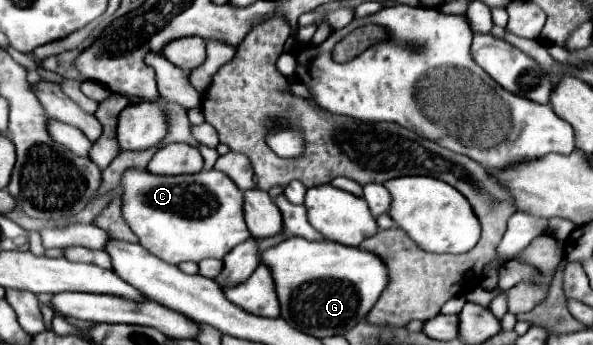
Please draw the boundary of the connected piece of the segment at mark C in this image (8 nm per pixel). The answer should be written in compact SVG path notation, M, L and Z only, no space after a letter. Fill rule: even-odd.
M128 168L122 174L122 218L138 236L140 244L160 260L178 266L180 262L200 262L204 258L224 258L228 250L250 238L250 230L242 216L244 192L222 172L202 170L196 174L158 176L146 168Z

